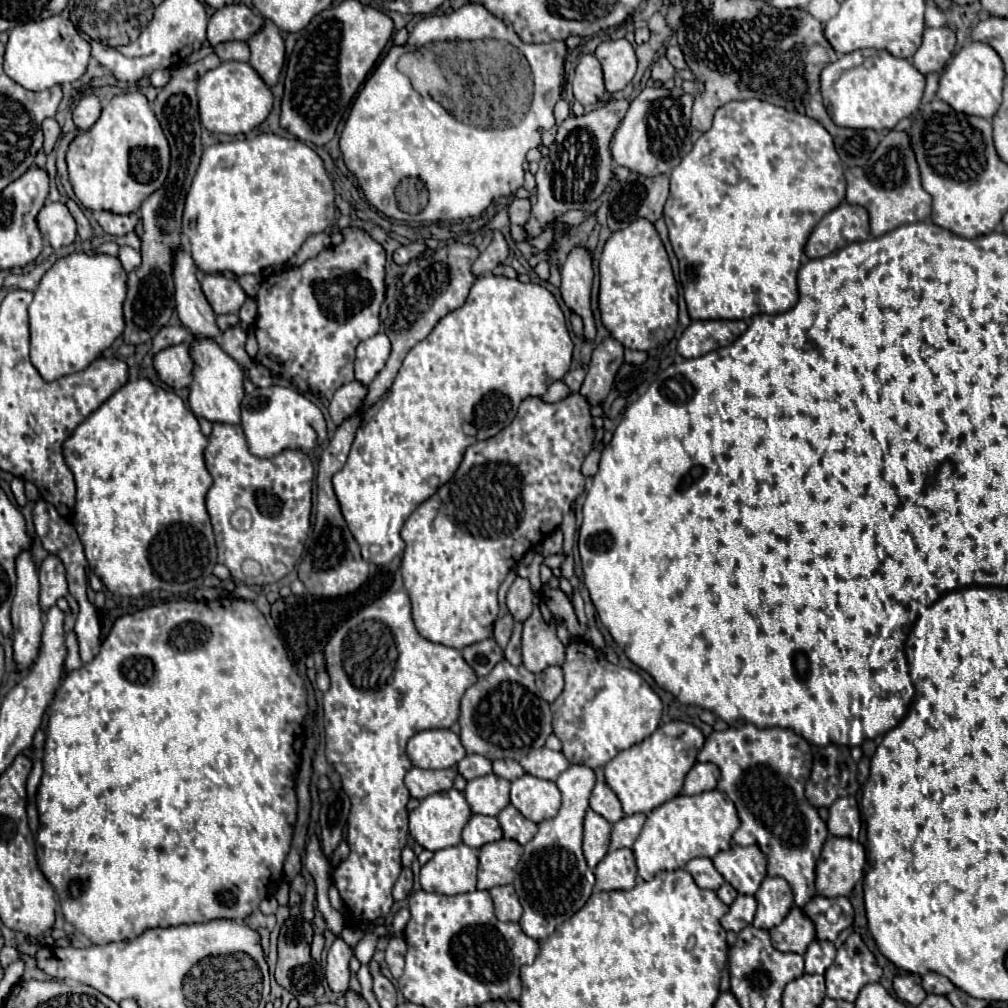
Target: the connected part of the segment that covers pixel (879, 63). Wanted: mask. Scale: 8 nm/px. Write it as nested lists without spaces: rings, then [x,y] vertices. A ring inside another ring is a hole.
[[[857,49],[847,55],[839,55],[835,63],[829,63],[821,71],[821,95],[827,113],[839,127],[851,129],[875,129],[877,133],[883,129],[893,129],[903,117],[909,117],[917,111],[925,89],[925,77],[907,61],[889,55],[879,49]]]

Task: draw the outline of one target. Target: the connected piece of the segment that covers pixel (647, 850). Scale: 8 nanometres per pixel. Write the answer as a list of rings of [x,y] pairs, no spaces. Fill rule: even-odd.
[[[707,791],[701,795],[677,795],[675,799],[659,805],[647,815],[641,835],[633,845],[639,867],[639,877],[651,881],[657,871],[673,871],[687,865],[695,857],[715,857],[719,851],[729,849],[731,835],[739,827],[739,815],[731,799],[721,791]]]

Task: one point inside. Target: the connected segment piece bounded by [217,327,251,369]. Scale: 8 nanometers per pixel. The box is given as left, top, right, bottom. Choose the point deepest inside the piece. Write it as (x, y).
(233, 340)

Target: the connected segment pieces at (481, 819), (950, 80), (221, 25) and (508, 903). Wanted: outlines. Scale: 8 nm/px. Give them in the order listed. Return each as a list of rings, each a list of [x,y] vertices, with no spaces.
[[[471,815],[467,825],[463,827],[463,843],[469,847],[481,847],[491,841],[499,841],[503,837],[503,831],[499,827],[499,821],[495,817],[485,815]]]
[[[973,41],[971,45],[963,47],[947,65],[939,79],[939,91],[937,97],[945,103],[949,103],[955,111],[965,115],[975,115],[983,119],[993,119],[995,111],[1001,105],[1001,91],[1005,83],[1005,71],[1003,61],[997,55],[997,51],[981,41]]]
[[[233,3],[213,13],[207,25],[207,39],[213,47],[225,41],[249,41],[261,27],[261,15],[253,15],[247,5]]]
[[[503,885],[503,887],[493,887],[491,891],[493,903],[495,903],[495,915],[499,921],[519,921],[523,907],[519,903],[519,897],[513,889],[513,885]]]

